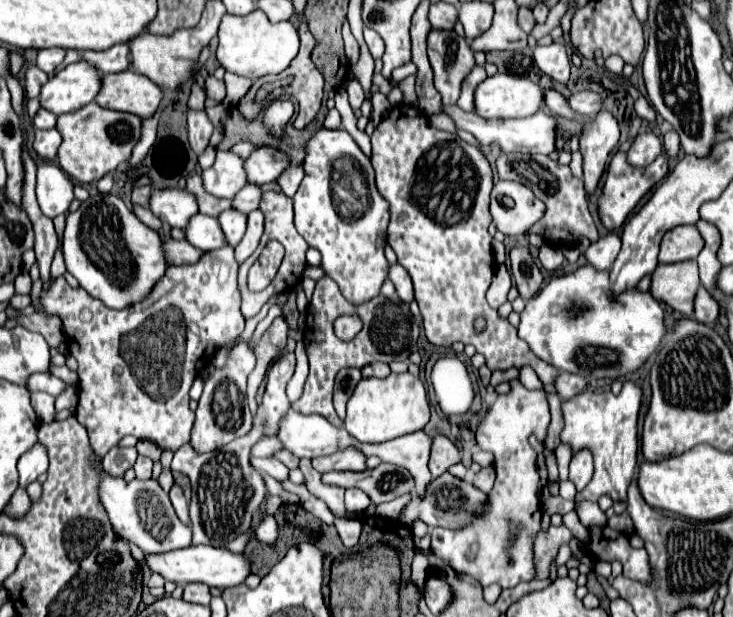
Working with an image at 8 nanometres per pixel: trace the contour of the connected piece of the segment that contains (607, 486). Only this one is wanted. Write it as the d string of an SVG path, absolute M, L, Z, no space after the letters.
M632 381L624 383L620 395L582 391L580 395L562 401L564 429L560 433L560 441L566 443L572 453L588 449L594 457L594 477L590 485L576 495L576 505L582 501L596 503L602 495L608 495L612 501L626 501L626 491L636 471L640 401L642 389Z

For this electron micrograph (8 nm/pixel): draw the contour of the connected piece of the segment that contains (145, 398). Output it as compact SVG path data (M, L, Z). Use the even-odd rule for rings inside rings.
M220 247L206 251L192 265L168 267L152 291L132 307L110 309L100 299L88 295L82 287L72 289L62 277L58 277L48 291L40 293L40 307L46 315L58 315L62 319L68 351L78 361L80 401L76 407L76 417L88 429L90 445L96 455L104 457L110 447L118 445L120 439L128 435L136 439L150 439L162 451L178 451L182 445L190 443L194 413L188 407L188 389L192 379L206 367L206 359L210 363L218 345L228 343L244 331L246 319L240 313L236 277L238 263L234 259L234 249ZM136 375L142 375L142 385L138 383Z

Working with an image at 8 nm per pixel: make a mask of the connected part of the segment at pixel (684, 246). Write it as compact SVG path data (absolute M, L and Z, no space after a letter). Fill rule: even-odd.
M678 225L670 229L660 243L660 263L676 263L696 259L702 251L704 241L696 229L696 225Z

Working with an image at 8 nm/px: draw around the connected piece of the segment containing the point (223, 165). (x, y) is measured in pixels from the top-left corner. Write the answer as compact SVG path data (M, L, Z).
M218 151L212 167L200 173L204 189L214 197L232 199L240 187L246 185L244 179L244 159L230 151Z

